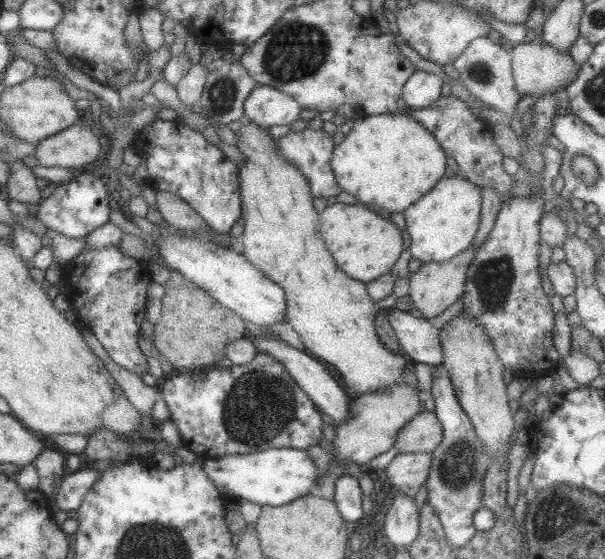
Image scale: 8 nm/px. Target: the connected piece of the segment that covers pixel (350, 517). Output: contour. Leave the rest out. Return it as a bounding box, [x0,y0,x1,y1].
[334,472,364,525]

